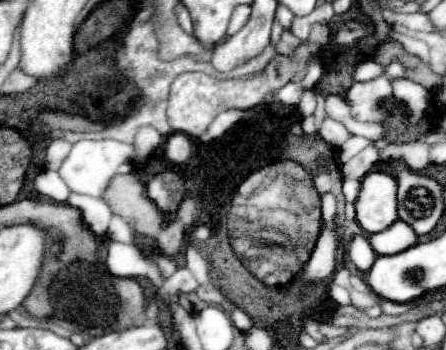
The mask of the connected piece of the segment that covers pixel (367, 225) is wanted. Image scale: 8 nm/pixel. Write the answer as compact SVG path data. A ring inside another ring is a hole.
M369 171L363 179L361 179L361 191L355 201L355 209L357 209L357 223L365 233L379 233L383 229L387 229L387 225L397 221L397 183L391 175L383 173L383 171Z

